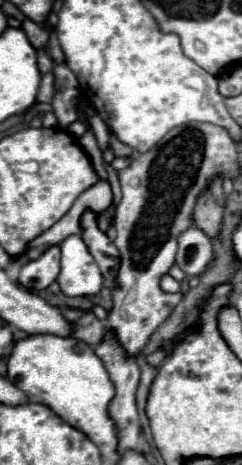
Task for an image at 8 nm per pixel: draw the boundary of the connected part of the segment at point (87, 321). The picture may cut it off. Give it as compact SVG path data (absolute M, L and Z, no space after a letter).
M85 312L77 324L75 324L75 338L87 342L89 346L99 344L99 336L103 334L103 322L93 314L93 312Z

